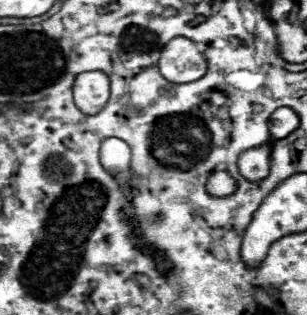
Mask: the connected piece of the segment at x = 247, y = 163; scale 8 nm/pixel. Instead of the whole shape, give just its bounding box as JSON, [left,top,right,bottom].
[238,144,272,181]

